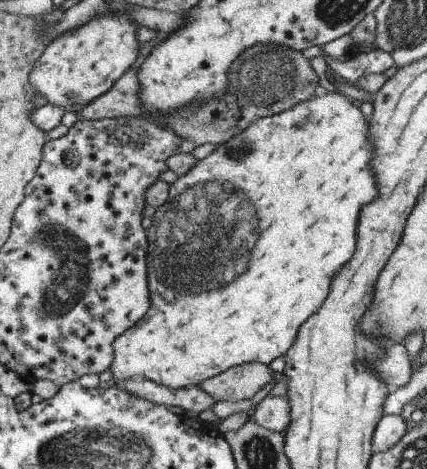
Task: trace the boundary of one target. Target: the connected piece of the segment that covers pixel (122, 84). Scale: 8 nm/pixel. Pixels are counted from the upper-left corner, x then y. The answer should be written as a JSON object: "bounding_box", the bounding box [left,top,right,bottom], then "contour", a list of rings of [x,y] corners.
{"bounding_box":[75,36,165,120],"contour":[[[157,36],[148,42],[138,42],[138,57],[136,61],[106,90],[98,97],[86,103],[82,109],[75,112],[78,118],[84,120],[98,120],[112,117],[142,117],[145,118],[144,111],[140,107],[138,99],[138,79],[136,79],[136,69],[153,47],[156,47],[165,36]]]}

